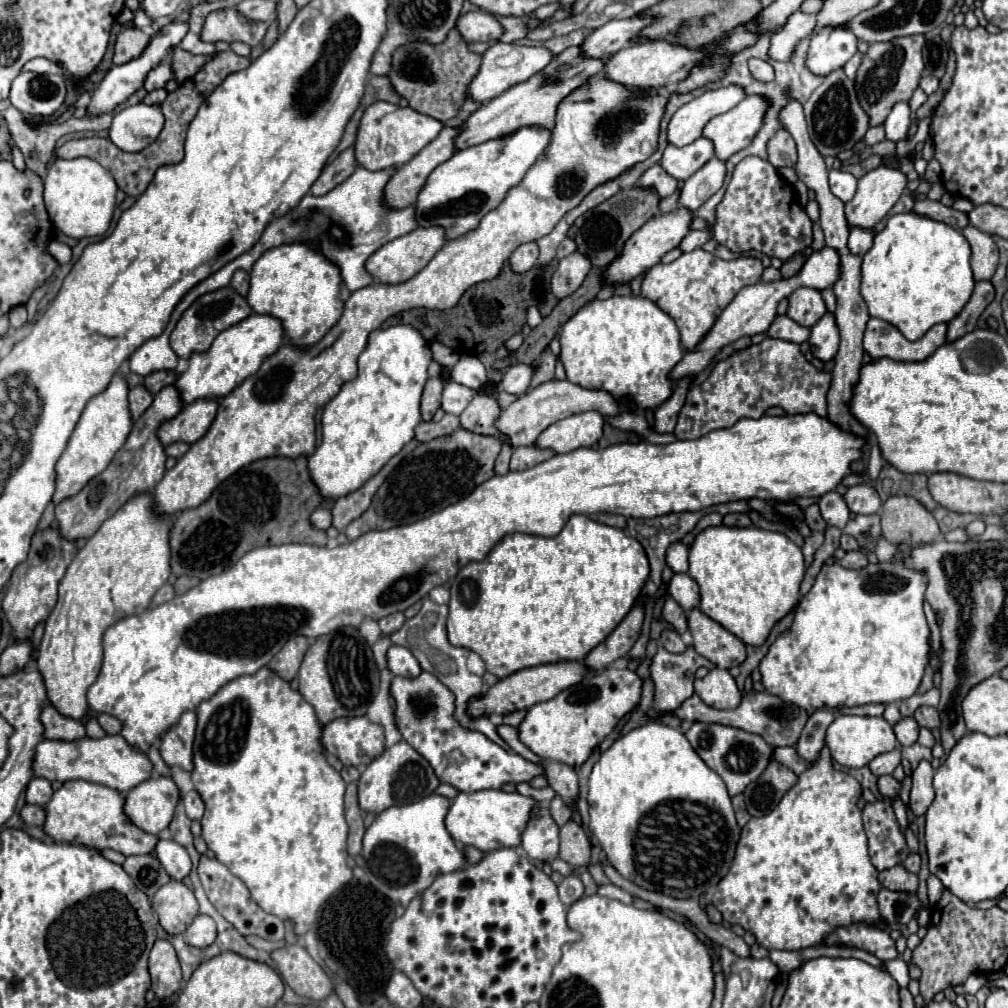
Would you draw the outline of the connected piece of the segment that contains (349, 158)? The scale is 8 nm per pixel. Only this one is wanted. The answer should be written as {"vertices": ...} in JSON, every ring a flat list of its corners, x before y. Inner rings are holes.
{"vertices":[[346,148,334,162,330,162,320,178,312,184,312,190,310,194,314,196,322,196,322,194,328,194,332,188,336,188,340,182,344,182,354,170,356,170,358,162,356,162,356,156,354,156,354,148]]}

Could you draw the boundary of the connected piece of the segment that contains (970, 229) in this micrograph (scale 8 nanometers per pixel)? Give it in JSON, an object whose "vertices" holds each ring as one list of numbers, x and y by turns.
{"vertices":[[966,226,962,234,972,248,970,264,974,270,974,280,990,280,998,266,998,246,994,244,992,236,974,226]]}

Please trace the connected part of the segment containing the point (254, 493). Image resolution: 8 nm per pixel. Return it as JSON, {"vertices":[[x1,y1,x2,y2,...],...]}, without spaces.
{"vertices":[[304,456,296,460,264,458,252,462,224,480,204,504,176,514,170,534,172,572,176,576,206,580,212,574,224,572,236,564,240,556,258,546,290,542,326,546,326,532,310,524,310,514,320,508,322,500]]}

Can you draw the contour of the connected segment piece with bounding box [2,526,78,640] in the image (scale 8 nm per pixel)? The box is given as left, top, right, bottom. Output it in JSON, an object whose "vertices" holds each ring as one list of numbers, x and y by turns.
{"vertices":[[48,526,44,530,38,530,32,538,32,548,28,552,26,562,22,562,12,578,10,584,6,588,6,596,2,602,4,614,8,618,8,622,12,624,14,636,18,640,26,640,32,636,32,630,38,622,44,622,52,608,56,606,58,600,58,582,62,580,68,564,72,562,72,558,76,556,76,542,72,540,64,540,60,536,58,526]]}

